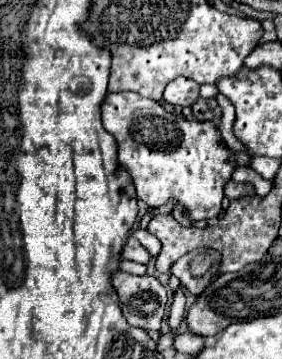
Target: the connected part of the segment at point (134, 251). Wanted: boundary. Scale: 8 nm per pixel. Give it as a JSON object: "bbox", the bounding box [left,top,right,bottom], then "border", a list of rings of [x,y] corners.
{"bbox":[121,233,149,265],"border":[[[133,233],[129,235],[129,239],[127,239],[127,243],[121,251],[121,259],[131,259],[131,261],[137,261],[137,263],[143,263],[143,265],[147,265],[147,261],[149,261],[147,251],[143,251],[141,243],[135,239]]]}

